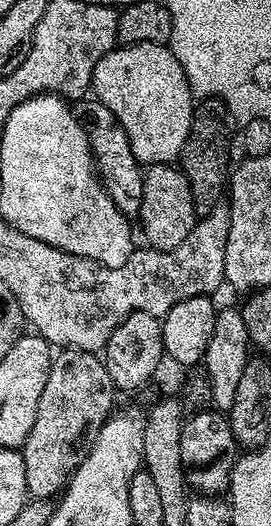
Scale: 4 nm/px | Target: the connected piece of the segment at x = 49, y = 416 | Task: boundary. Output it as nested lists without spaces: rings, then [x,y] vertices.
[[[63,348],[52,357],[49,380],[45,380],[45,389],[42,390],[41,400],[37,404],[37,420],[33,420],[33,428],[29,428],[29,436],[21,448],[25,460],[25,484],[32,499],[54,499],[66,487],[71,474],[91,447],[95,434],[103,427],[103,423],[112,417],[111,405],[114,404],[115,397],[115,385],[98,353]]]

